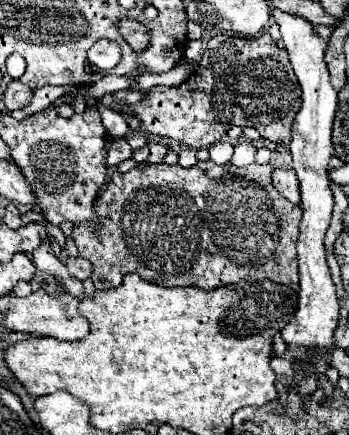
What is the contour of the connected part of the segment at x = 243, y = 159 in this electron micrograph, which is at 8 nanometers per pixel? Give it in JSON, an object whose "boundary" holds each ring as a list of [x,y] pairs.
{"boundary":[[[236,139],[234,155],[232,155],[230,163],[234,163],[236,167],[246,167],[246,165],[254,163],[254,159],[256,159],[256,145],[246,139]]]}

